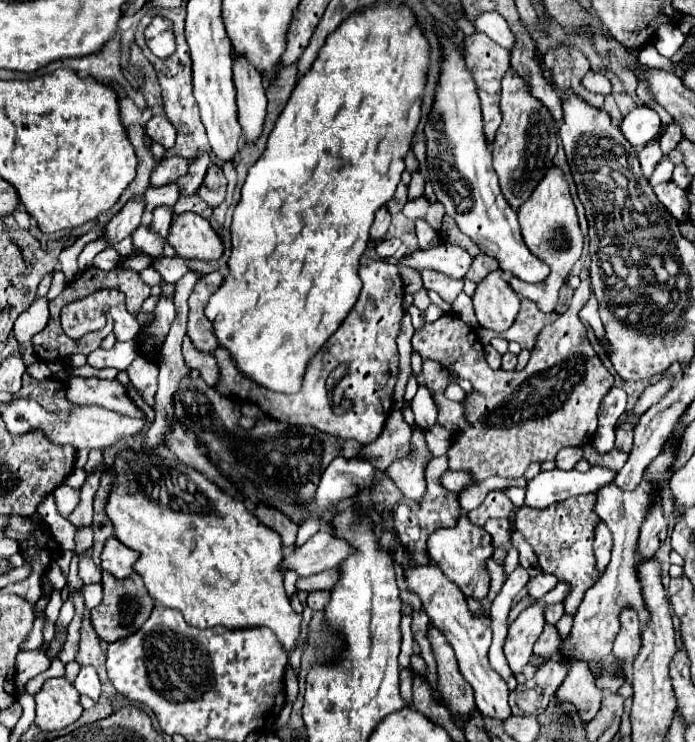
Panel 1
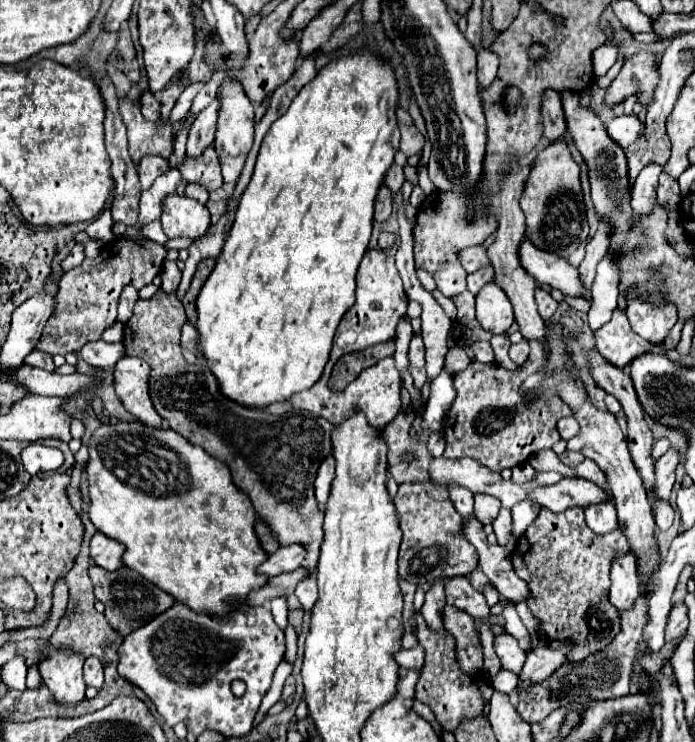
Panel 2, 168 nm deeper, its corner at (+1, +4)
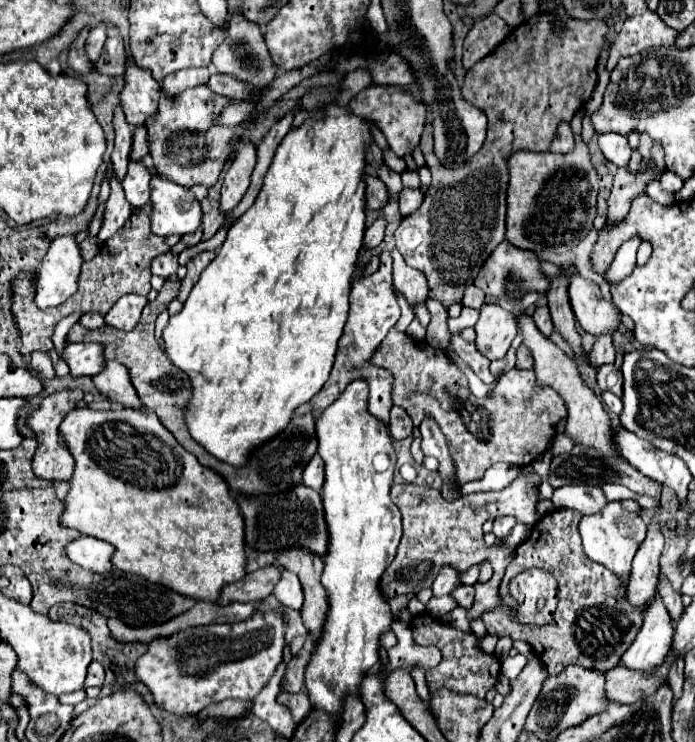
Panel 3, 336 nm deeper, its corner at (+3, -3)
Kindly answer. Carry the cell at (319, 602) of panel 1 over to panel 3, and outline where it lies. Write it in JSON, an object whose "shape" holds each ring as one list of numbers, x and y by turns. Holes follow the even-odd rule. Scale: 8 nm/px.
{"shape":[[282,570,282,578,276,584,274,592,272,592,284,606,292,608,292,610,300,610,304,606,304,592,302,592,302,584,298,580,296,574]]}

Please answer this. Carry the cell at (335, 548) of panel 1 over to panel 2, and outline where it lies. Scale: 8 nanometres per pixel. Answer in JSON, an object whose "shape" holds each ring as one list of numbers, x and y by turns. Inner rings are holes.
{"shape":[[290,545,290,547,280,547,274,555,270,555,256,571,266,577,290,573,300,567,304,559,304,547,302,545]]}

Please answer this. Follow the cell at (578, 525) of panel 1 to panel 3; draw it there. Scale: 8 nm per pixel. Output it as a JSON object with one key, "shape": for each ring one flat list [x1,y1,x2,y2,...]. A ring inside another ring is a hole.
{"shape":[[556,510,550,512,548,516,542,516,534,524,528,540,514,550,514,560,506,568,506,574,500,584,502,606,482,616,488,634,510,636,512,640,528,642,534,654,546,664,550,676,558,676,570,664,602,670,602,672,614,668,620,662,624,650,636,638,644,614,644,612,636,612,636,608,626,604,624,592,620,592,620,580,616,580,616,576,612,576,612,572,608,572,602,564,592,562,584,554,580,530,578,530,580,518,582,514,576,510],[528,568,548,570,558,580,560,600,558,600,556,616,546,626,520,624,512,620,511,614,517,604,510,596,508,584,516,574]]}

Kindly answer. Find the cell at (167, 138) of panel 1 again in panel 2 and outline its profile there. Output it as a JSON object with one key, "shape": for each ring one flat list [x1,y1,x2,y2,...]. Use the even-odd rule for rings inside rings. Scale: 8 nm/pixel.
{"shape":[[142,91,140,95,140,113,148,119,148,121,160,121,160,101,154,97,152,91]]}

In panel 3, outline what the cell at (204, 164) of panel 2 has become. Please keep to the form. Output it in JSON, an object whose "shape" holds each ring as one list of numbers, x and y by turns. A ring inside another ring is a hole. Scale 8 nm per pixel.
{"shape":[[196,86,196,88,190,88,186,92,182,92,178,98,174,100,168,100,168,98,160,98,160,108,158,108,158,116,156,120,148,120,146,128,148,128,148,136,150,136,150,154,154,158,154,166,158,170,158,174,162,174,164,178,180,184,180,186,194,186,194,184,202,184,206,188,214,186,220,172,224,170,224,164,228,160,228,144,232,142,232,138,240,136,244,132,244,126,252,120,252,116,248,120,244,120,238,128,230,130,226,126,220,126,218,124,218,114,222,112,222,108,228,104,228,98,226,96,218,96,214,94,212,90,208,90,206,86]]}

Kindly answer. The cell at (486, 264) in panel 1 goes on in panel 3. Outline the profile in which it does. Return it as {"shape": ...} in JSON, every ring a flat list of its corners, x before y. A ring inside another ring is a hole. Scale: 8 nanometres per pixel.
{"shape":[[472,284,472,286,466,288,464,298,462,298,462,304,464,306,470,306,470,308,480,308,484,304,484,298,486,298,486,294]]}

